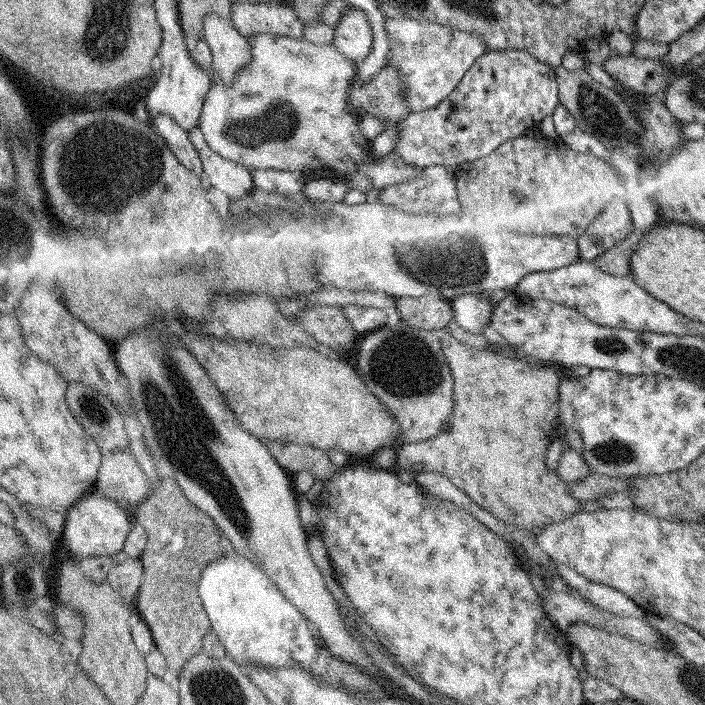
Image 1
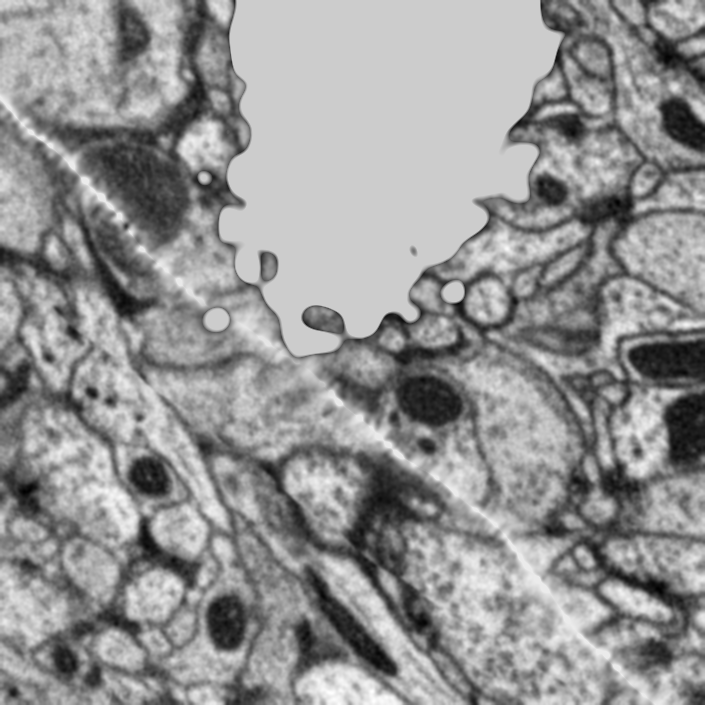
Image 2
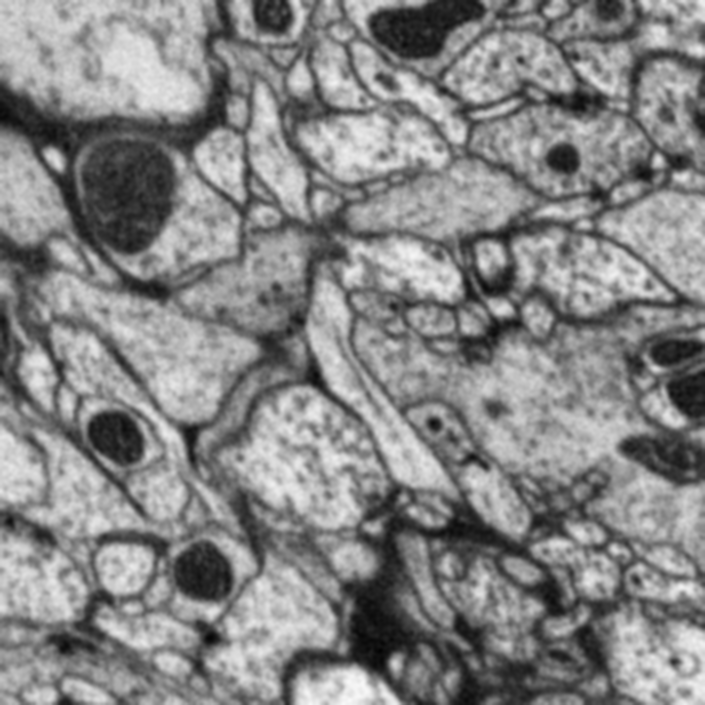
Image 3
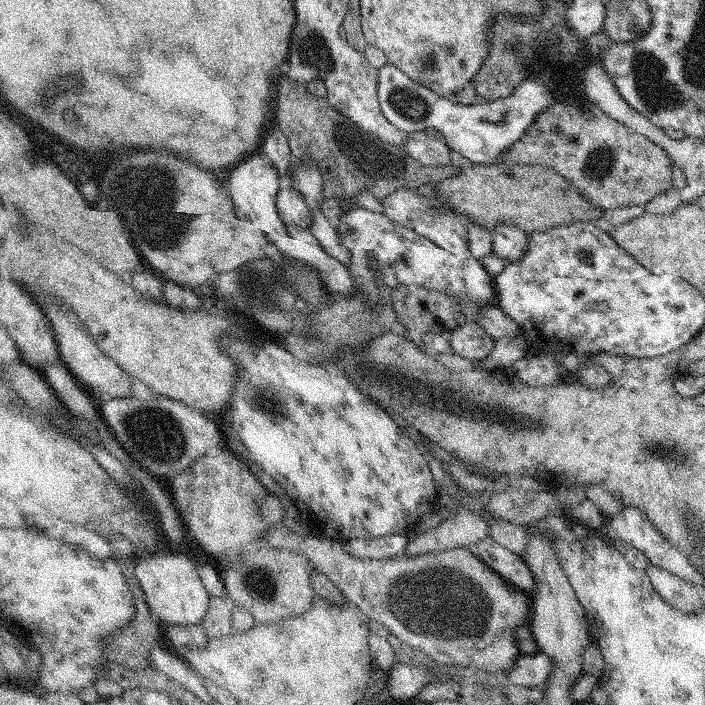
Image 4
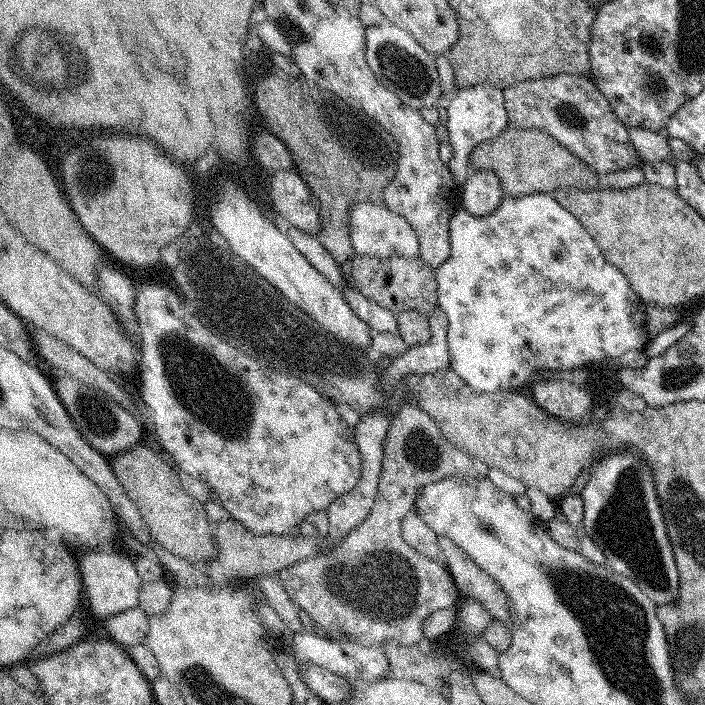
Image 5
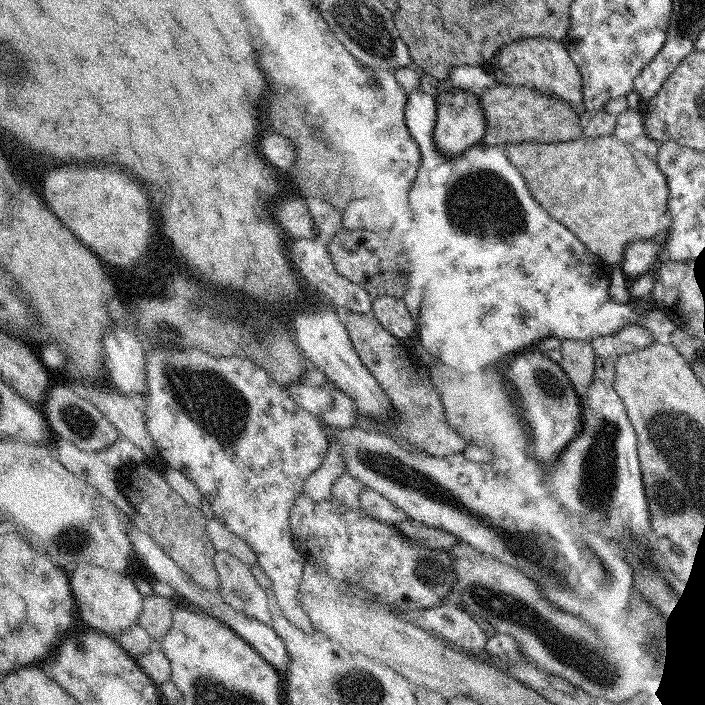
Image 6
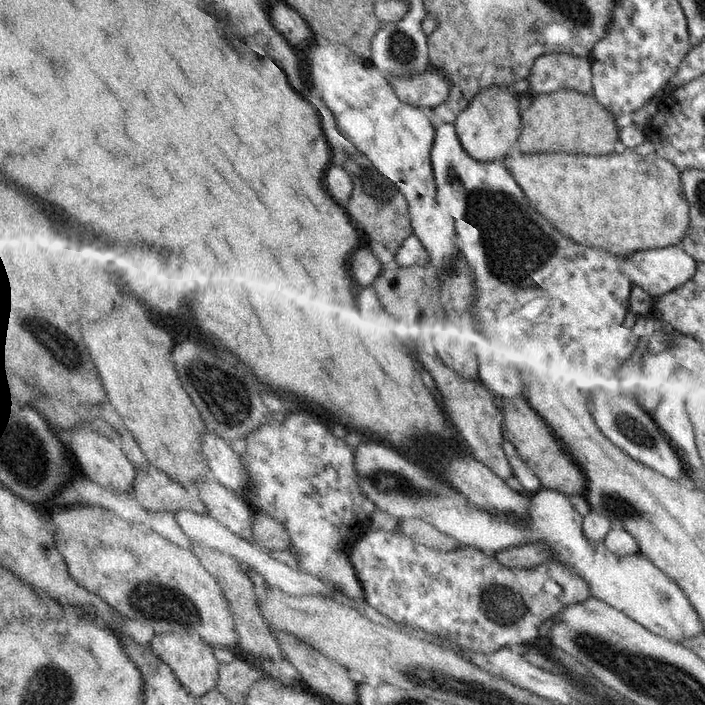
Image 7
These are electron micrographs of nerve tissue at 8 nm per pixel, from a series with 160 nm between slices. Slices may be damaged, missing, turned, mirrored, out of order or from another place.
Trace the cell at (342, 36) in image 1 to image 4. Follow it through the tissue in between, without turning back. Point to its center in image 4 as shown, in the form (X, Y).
(479, 132)

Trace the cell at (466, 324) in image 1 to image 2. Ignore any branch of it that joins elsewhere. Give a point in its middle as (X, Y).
(488, 303)

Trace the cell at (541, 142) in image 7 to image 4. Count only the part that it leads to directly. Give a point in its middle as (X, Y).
(535, 197)

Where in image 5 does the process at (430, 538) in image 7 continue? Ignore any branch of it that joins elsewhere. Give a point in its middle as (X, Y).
(417, 533)

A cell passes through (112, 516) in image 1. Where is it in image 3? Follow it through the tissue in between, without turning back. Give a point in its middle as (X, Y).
(125, 568)

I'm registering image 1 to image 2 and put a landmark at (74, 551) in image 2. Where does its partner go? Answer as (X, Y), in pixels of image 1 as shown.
(23, 504)

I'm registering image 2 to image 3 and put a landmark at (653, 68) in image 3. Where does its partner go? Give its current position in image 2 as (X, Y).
(644, 84)

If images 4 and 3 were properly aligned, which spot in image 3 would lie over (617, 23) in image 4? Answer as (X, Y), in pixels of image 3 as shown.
(584, 3)

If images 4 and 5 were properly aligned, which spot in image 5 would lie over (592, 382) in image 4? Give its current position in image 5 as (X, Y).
(532, 380)

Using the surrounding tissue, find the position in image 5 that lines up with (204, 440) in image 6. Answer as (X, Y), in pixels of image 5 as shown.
(224, 450)

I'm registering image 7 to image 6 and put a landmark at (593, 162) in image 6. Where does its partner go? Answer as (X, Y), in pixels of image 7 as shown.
(621, 183)

